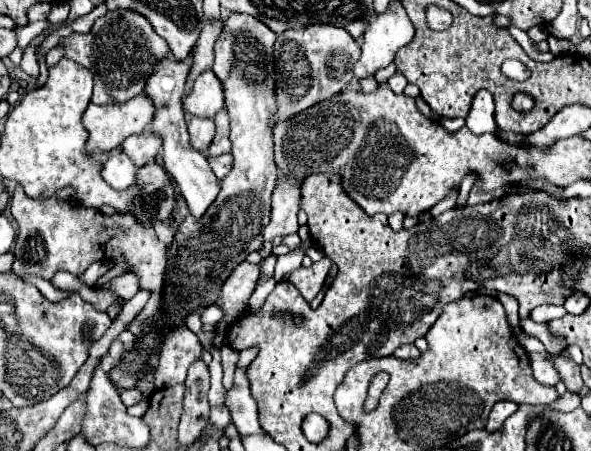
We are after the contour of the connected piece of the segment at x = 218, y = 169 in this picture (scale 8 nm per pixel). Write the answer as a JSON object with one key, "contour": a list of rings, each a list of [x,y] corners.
{"contour":[[[221,155],[221,157],[213,157],[213,159],[209,159],[209,165],[211,165],[211,169],[215,171],[215,175],[219,177],[219,181],[227,175],[227,171],[231,169],[231,155]]]}

